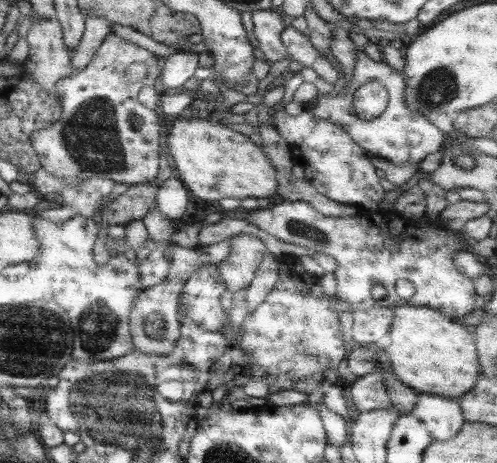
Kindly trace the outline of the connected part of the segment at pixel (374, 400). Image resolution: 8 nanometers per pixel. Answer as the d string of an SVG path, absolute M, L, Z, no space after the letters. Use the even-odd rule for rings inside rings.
M380 372L352 378L349 386L349 400L360 413L387 409L391 406Z

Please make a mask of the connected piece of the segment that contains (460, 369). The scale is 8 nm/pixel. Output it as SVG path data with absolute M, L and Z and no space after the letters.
M401 305L394 306L392 310L388 332L389 345L382 351L393 368L396 380L413 389L417 394L441 396L446 400L452 400L452 402L460 399L473 387L480 374L477 352L473 348L474 338L470 336L469 329L461 324L455 324L453 319L443 316L432 308Z

